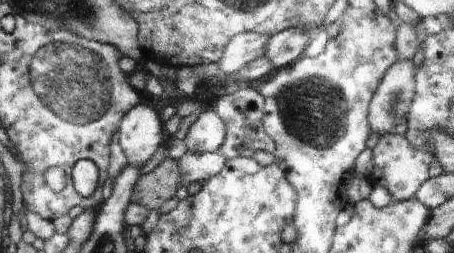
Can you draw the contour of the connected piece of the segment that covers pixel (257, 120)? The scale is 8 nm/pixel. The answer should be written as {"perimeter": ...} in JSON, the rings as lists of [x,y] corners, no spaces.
{"perimeter":[[[245,84],[239,87],[234,93],[228,93],[220,97],[214,102],[212,109],[218,114],[225,125],[226,137],[217,152],[225,157],[226,160],[243,156],[250,158],[258,149],[266,151],[266,153],[274,153],[274,141],[264,131],[263,115],[264,115],[265,99],[263,95],[258,93],[256,87]]]}

